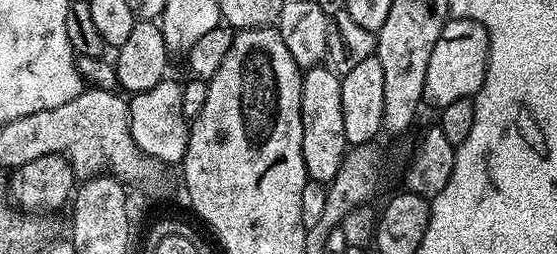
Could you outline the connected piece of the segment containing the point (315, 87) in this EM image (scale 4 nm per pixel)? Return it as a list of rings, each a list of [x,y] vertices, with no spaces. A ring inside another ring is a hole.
[[[324,64],[304,70],[301,78],[301,118],[303,119],[303,163],[308,180],[330,183],[344,163],[347,146],[343,135],[343,95],[341,77]]]

